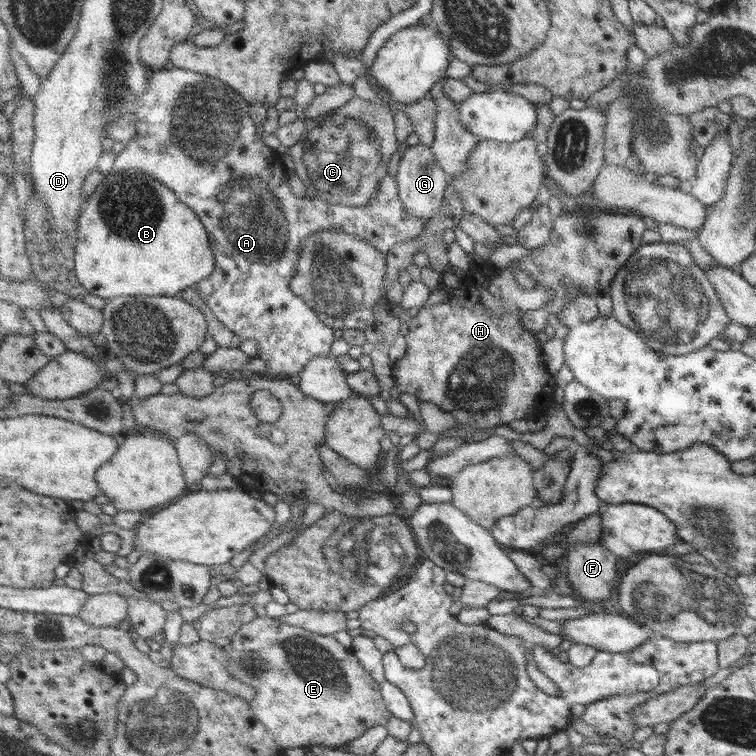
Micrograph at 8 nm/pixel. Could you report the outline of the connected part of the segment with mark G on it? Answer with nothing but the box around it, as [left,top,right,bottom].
[397,142,450,224]

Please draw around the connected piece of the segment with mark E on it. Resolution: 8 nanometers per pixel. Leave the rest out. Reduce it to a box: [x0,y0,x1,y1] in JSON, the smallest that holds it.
[231,616,395,748]

